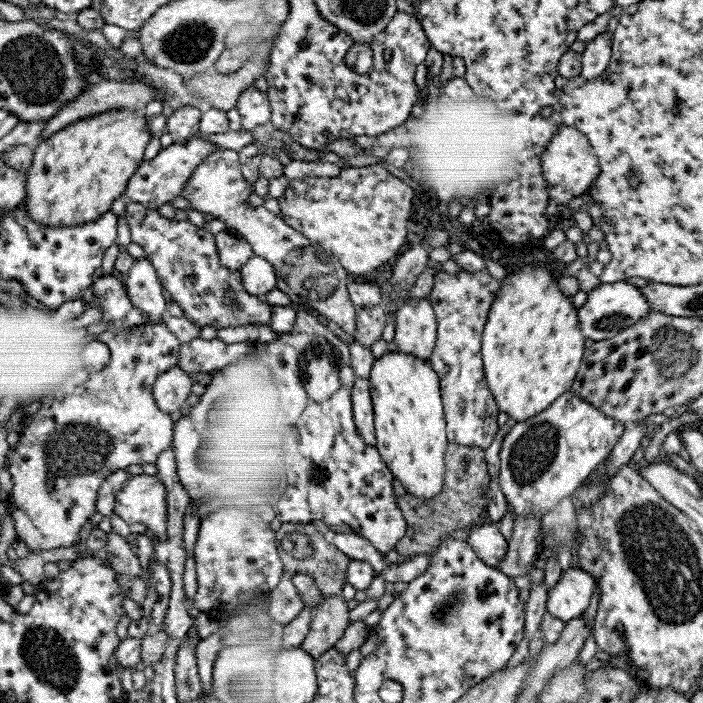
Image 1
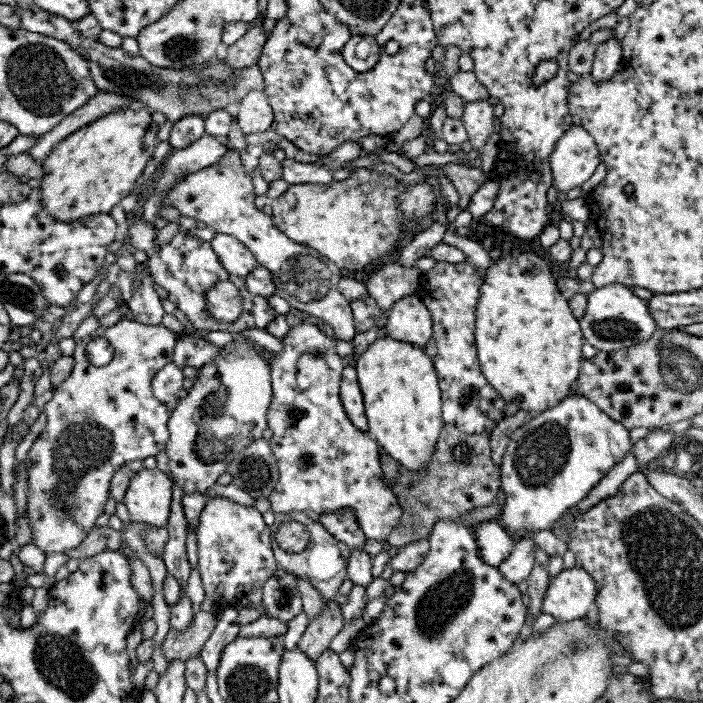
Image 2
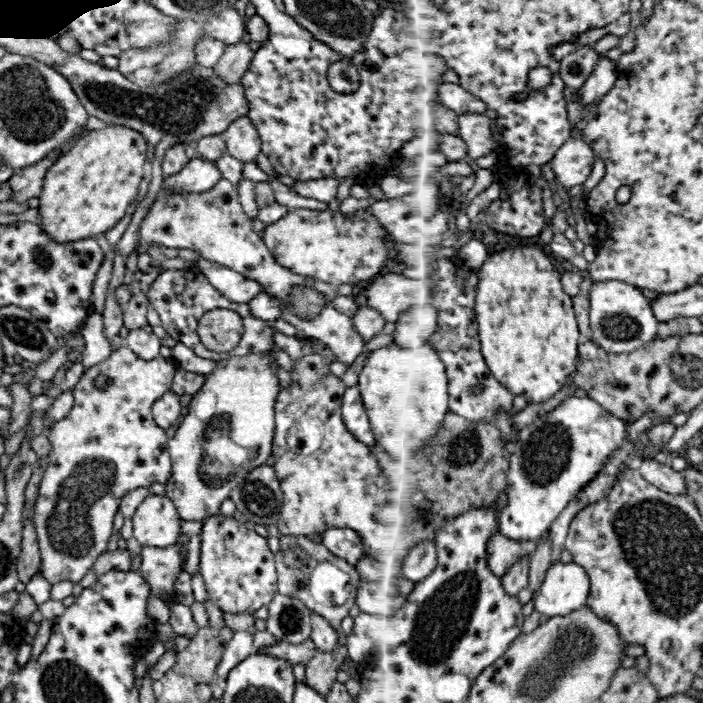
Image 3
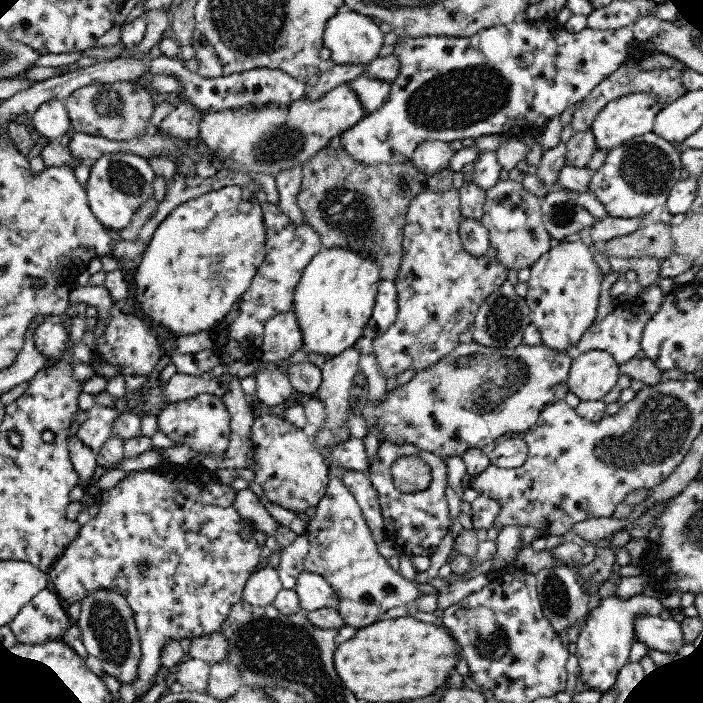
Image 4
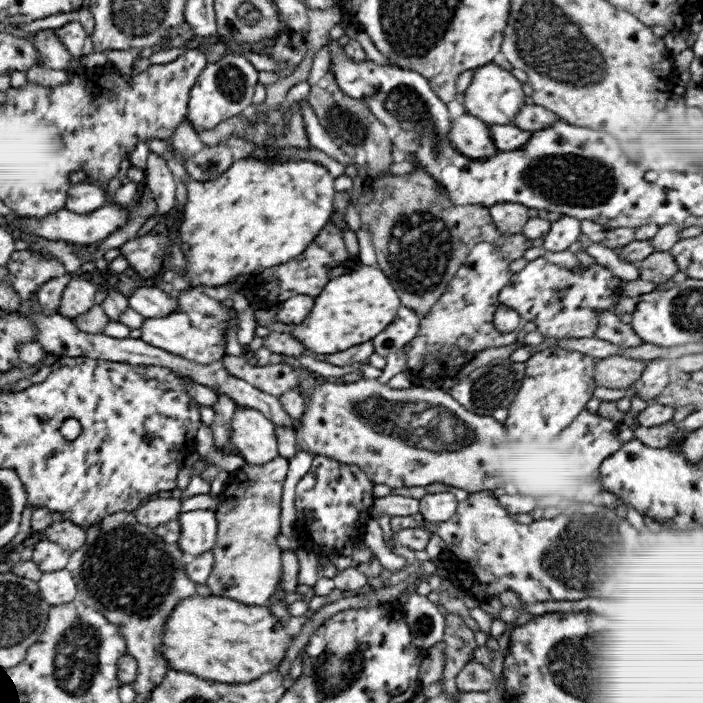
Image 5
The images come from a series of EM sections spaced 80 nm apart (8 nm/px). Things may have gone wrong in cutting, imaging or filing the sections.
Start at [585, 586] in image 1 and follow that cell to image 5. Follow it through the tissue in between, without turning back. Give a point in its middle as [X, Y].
[496, 96]

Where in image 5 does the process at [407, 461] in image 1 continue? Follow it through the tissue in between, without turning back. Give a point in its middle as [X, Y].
[354, 308]

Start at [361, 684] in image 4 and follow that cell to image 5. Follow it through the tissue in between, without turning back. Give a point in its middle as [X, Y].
[208, 636]

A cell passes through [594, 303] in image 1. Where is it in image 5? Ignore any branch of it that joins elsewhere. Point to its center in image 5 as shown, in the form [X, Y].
[224, 89]

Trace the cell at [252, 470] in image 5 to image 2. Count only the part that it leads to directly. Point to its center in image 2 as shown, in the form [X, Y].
[221, 195]

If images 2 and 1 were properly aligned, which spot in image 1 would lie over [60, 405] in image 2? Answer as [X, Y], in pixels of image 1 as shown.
[54, 411]

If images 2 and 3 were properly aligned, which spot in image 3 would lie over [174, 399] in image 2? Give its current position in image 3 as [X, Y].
[174, 427]

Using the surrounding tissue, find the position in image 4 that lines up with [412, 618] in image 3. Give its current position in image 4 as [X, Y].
[476, 124]

